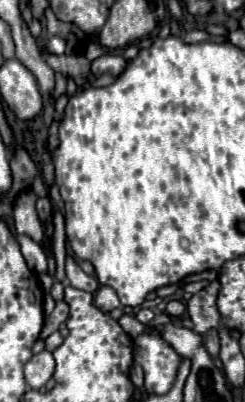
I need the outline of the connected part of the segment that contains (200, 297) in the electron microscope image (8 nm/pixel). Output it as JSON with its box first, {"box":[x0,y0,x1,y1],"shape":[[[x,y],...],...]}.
{"box":[188,280,220,338],"shape":[[[214,280],[188,300],[188,314],[194,322],[194,332],[200,334],[202,338],[206,338],[210,328],[216,328],[220,324],[220,312],[216,308],[218,290],[220,282]]]}

